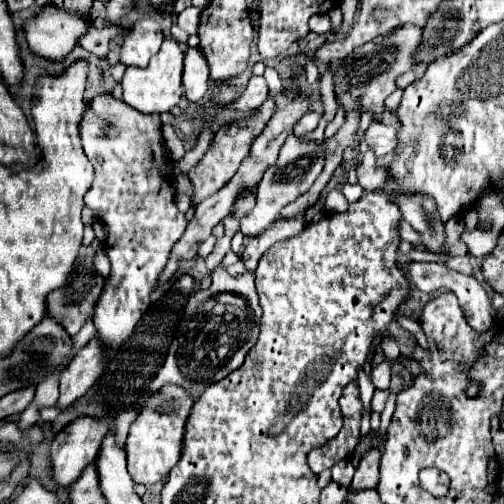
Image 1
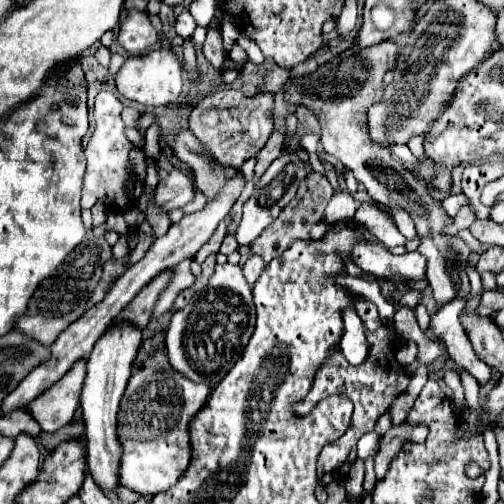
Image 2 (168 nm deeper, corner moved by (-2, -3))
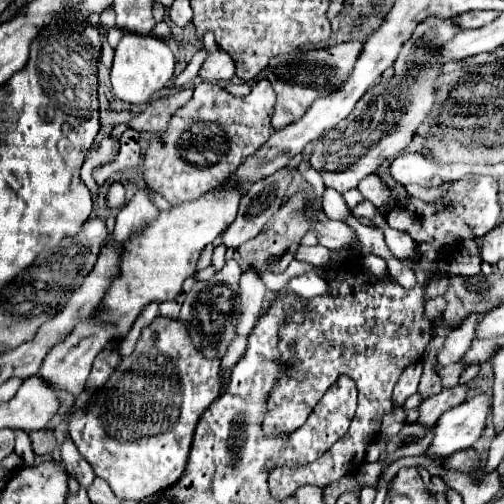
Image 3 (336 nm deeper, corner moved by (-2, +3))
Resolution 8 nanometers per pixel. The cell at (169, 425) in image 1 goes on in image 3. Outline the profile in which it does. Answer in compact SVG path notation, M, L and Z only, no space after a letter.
M156 317L150 327L146 327L134 347L130 357L122 359L118 373L110 377L106 389L98 395L98 401L84 413L70 415L70 437L82 457L92 465L94 473L102 477L116 497L128 501L140 501L154 493L172 487L184 473L188 463L188 453L192 447L194 427L206 407L220 395L220 359L206 359L198 349L194 349L186 325L176 319Z

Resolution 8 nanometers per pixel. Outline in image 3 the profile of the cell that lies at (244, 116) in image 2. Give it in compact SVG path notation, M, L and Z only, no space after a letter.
M266 77L254 83L254 91L248 97L236 97L226 89L214 83L198 83L194 87L194 95L186 107L172 115L172 121L166 133L156 135L154 141L146 149L144 157L144 179L150 189L160 193L168 203L182 205L198 199L210 189L220 187L246 157L254 155L270 137L270 119L274 115L276 93Z

